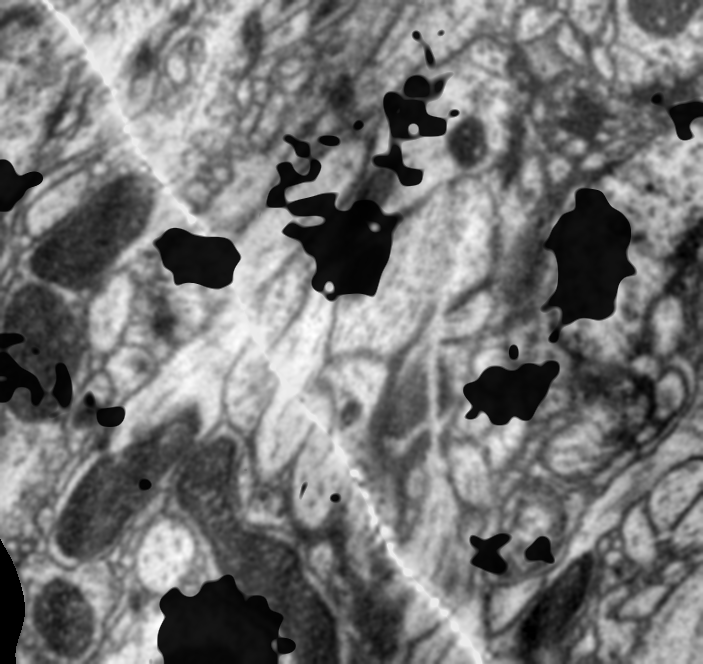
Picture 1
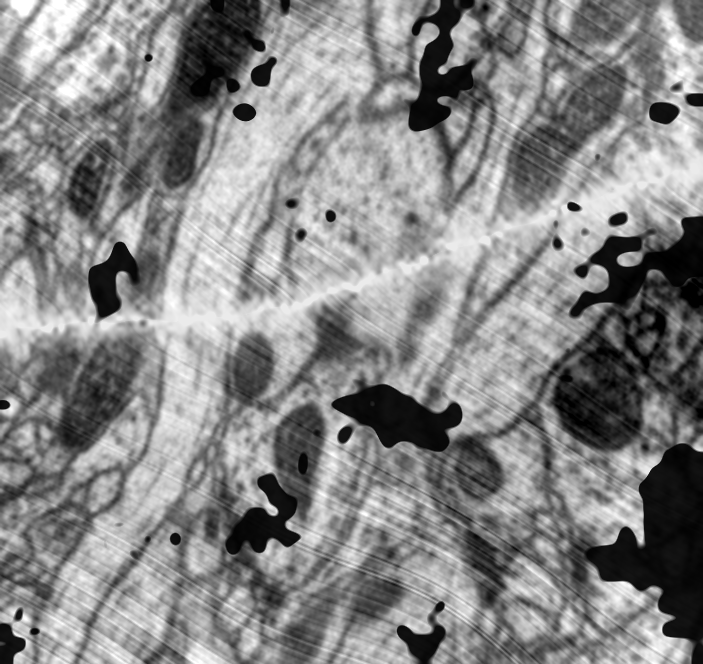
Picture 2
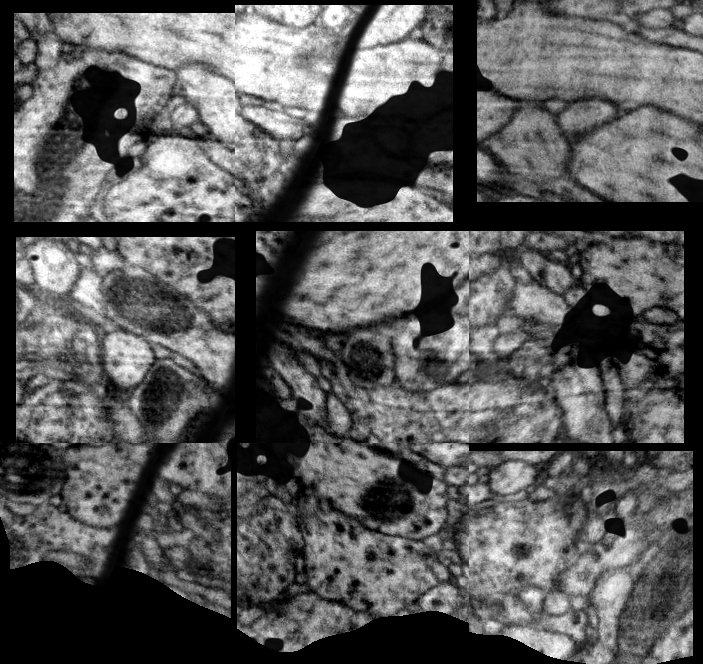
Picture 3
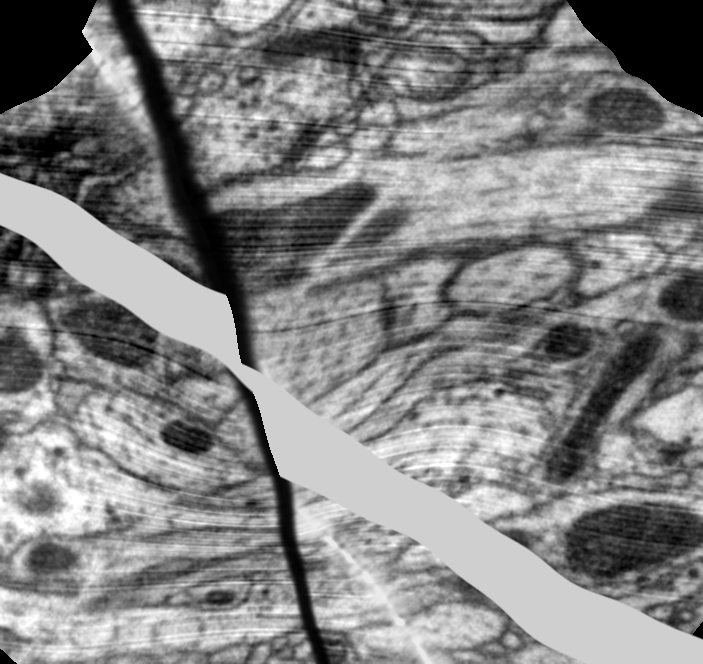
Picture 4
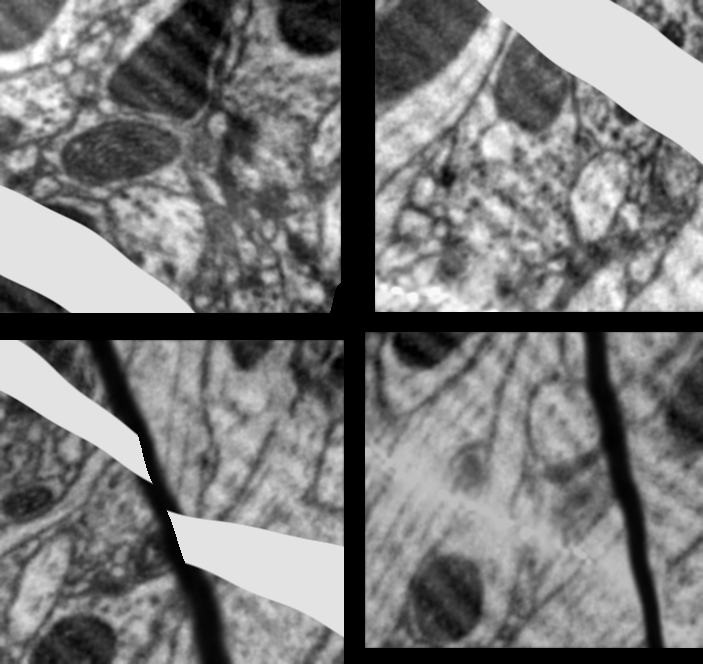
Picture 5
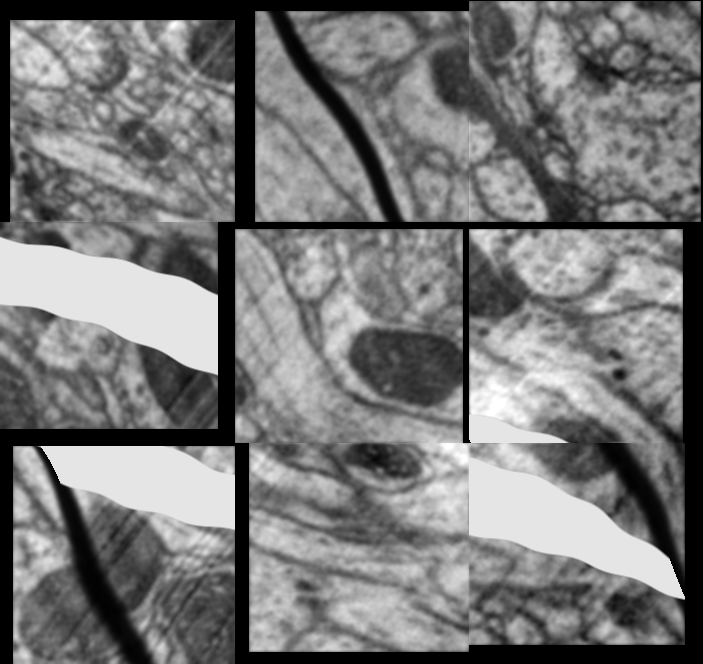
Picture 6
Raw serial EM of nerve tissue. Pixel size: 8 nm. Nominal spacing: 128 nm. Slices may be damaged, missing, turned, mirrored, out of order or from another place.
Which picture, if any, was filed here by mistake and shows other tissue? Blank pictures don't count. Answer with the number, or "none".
3

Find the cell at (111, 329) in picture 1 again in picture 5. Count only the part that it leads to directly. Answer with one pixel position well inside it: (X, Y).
(43, 576)

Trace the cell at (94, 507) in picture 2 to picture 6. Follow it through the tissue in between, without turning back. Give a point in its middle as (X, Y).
(307, 261)

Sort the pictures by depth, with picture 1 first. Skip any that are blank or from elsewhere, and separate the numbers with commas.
1, 4, 5, 6, 2

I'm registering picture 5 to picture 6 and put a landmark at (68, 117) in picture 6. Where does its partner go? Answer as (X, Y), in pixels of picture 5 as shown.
(7, 575)

